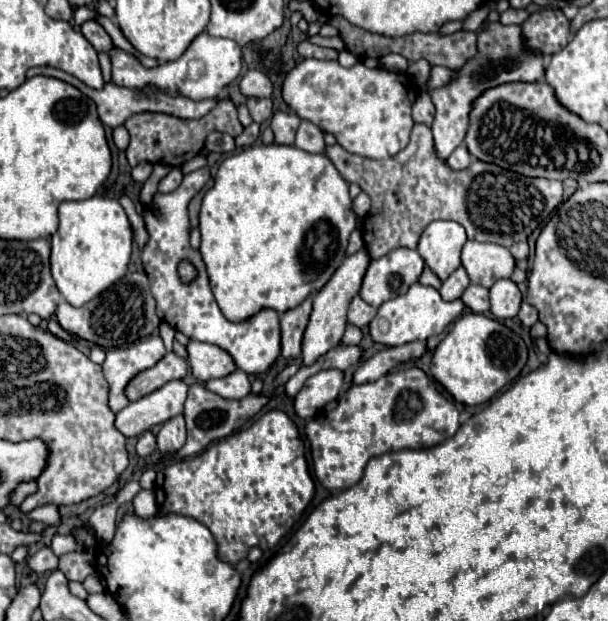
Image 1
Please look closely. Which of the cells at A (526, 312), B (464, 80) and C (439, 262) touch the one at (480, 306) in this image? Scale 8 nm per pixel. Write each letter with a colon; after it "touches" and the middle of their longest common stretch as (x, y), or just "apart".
A: apart
B: apart
C: apart

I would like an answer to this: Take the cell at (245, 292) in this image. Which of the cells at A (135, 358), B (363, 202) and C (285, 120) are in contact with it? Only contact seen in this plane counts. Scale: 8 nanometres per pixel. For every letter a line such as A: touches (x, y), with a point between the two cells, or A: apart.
A: apart
B: touches (352, 208)
C: touches (282, 144)

